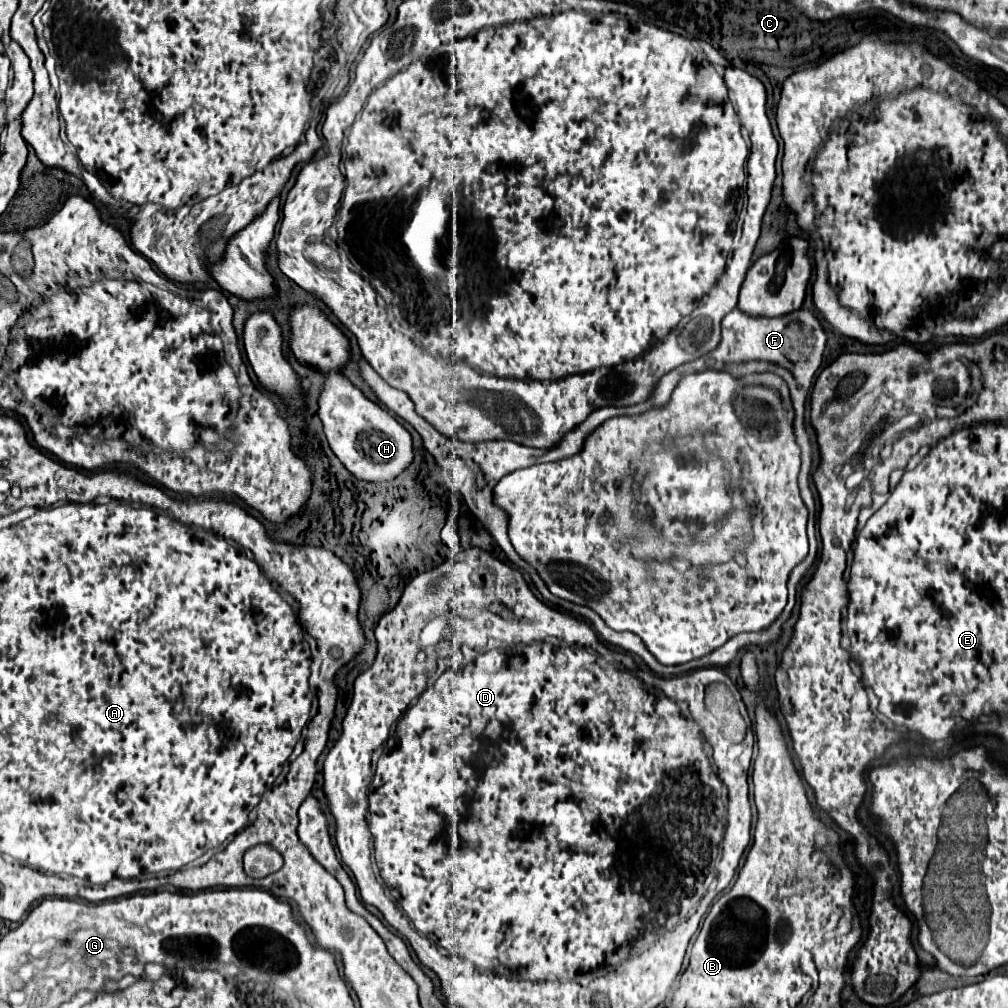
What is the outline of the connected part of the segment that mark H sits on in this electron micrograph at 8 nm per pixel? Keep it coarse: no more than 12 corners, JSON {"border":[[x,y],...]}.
{"border":[[342,373],[318,415],[360,481],[390,481],[414,459],[410,433]]}

